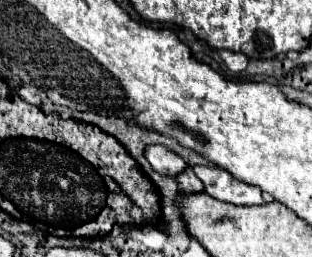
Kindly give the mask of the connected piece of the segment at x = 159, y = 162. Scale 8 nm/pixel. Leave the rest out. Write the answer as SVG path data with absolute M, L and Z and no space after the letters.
M148 145L146 159L150 161L154 171L158 171L160 175L170 175L170 177L176 177L178 173L182 173L182 169L188 167L182 157L178 157L174 151L166 149L164 145Z

